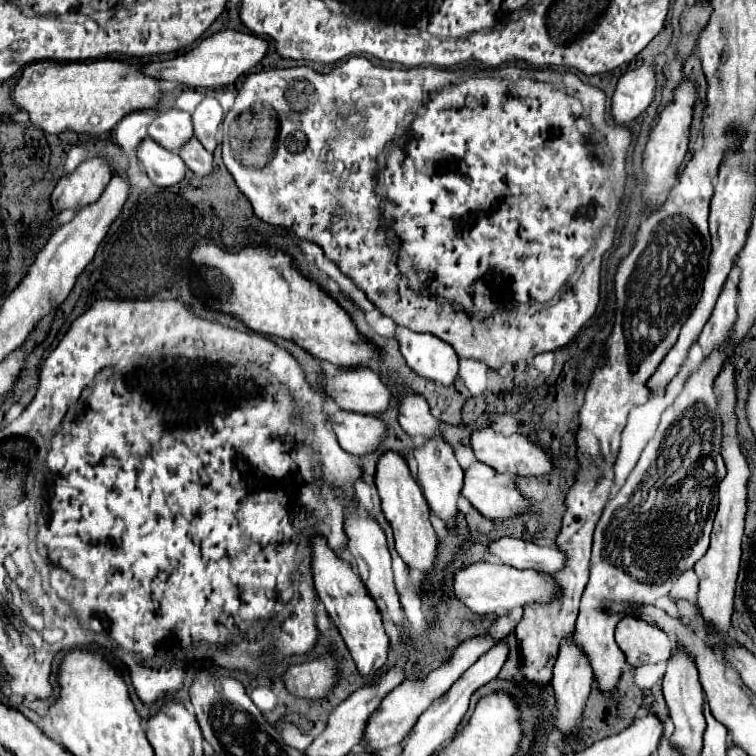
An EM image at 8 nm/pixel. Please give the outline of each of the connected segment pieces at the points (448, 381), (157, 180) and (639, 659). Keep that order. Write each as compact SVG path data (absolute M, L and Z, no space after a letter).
M396 327L396 341L410 369L420 377L440 385L452 385L458 377L456 351L430 333L416 333L406 327Z
M144 137L136 149L138 161L150 181L158 187L172 187L184 179L186 165L178 157L178 153L172 153L158 145L154 139Z
M634 615L622 617L616 625L616 643L632 667L668 661L672 653L672 643L666 641L666 633Z

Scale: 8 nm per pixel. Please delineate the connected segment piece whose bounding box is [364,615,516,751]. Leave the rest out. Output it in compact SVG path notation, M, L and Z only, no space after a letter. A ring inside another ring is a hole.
M500 615L494 619L494 623L490 625L490 629L486 631L486 635L482 637L468 637L464 639L450 655L450 659L446 663L442 663L440 667L432 669L424 679L406 679L402 685L398 685L394 691L390 691L386 695L386 699L382 701L382 705L378 707L378 713L374 713L374 717L370 717L370 727L366 727L366 743L374 749L374 751L382 751L390 745L398 745L402 743L402 739L412 731L412 727L416 725L418 717L436 701L440 699L452 685L454 681L470 667L474 665L490 647L494 647L498 641L502 641L506 635L510 635L514 631L516 623L512 621L510 615Z

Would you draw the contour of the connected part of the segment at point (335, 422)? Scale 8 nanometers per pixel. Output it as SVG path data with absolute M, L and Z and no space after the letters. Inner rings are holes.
M336 411L328 415L328 425L338 437L340 447L350 455L366 455L374 451L386 437L386 425L374 415L354 411Z

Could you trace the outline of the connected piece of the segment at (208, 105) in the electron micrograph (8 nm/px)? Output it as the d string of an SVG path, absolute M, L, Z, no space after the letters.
M206 95L198 103L196 111L192 113L192 125L194 125L194 137L210 153L216 149L214 135L216 135L216 129L220 123L222 123L222 107L212 95Z

